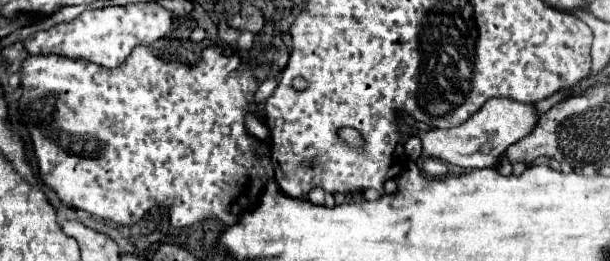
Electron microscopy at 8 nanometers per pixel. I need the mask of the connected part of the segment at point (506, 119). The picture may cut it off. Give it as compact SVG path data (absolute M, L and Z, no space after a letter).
M491 99L487 101L479 113L469 117L465 123L451 127L451 129L429 129L419 131L417 137L423 143L423 153L427 157L441 159L445 163L453 163L465 169L477 167L493 167L499 157L505 153L509 145L525 137L537 123L537 115L533 105L523 105L513 99Z

